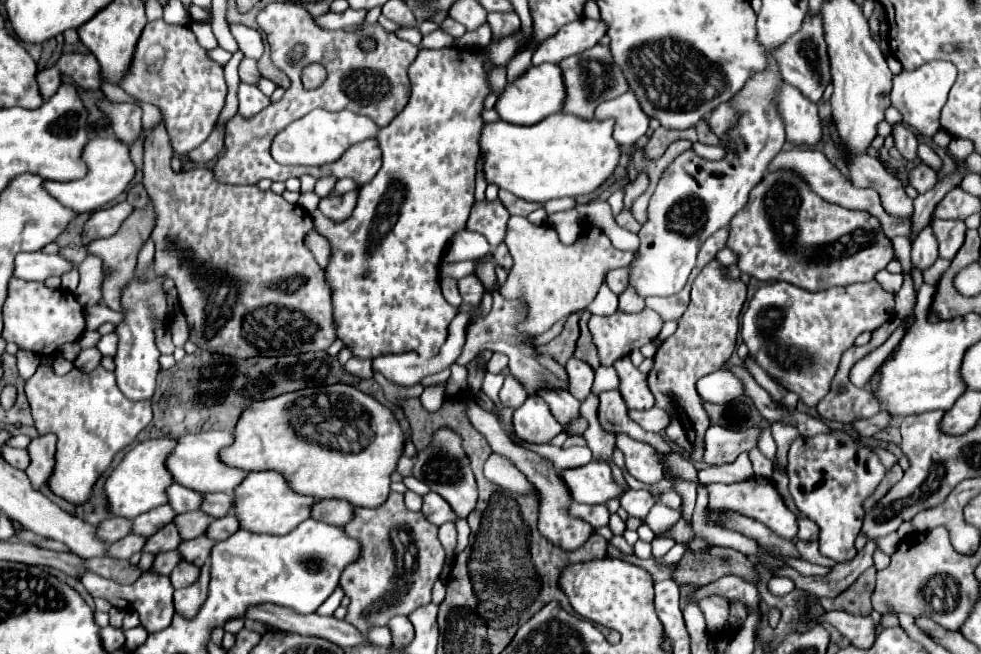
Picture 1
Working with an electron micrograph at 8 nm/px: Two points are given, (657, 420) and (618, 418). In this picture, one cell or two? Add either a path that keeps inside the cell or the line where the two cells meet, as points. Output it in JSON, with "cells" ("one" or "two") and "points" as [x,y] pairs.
{"cells":"two","points":[[629,410],[628,417],[630,417],[632,421],[635,421],[642,429],[644,429],[644,431],[659,434],[663,433]]}

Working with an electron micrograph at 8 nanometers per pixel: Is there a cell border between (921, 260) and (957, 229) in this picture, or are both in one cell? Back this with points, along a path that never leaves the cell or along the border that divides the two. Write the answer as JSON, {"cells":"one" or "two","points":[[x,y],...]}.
{"cells":"two","points":[[930,225],[935,240],[937,241],[939,256]]}

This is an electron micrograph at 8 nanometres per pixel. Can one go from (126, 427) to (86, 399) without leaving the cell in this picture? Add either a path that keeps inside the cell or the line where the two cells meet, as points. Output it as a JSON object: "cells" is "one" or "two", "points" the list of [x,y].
{"cells":"one","points":[[107,409]]}

